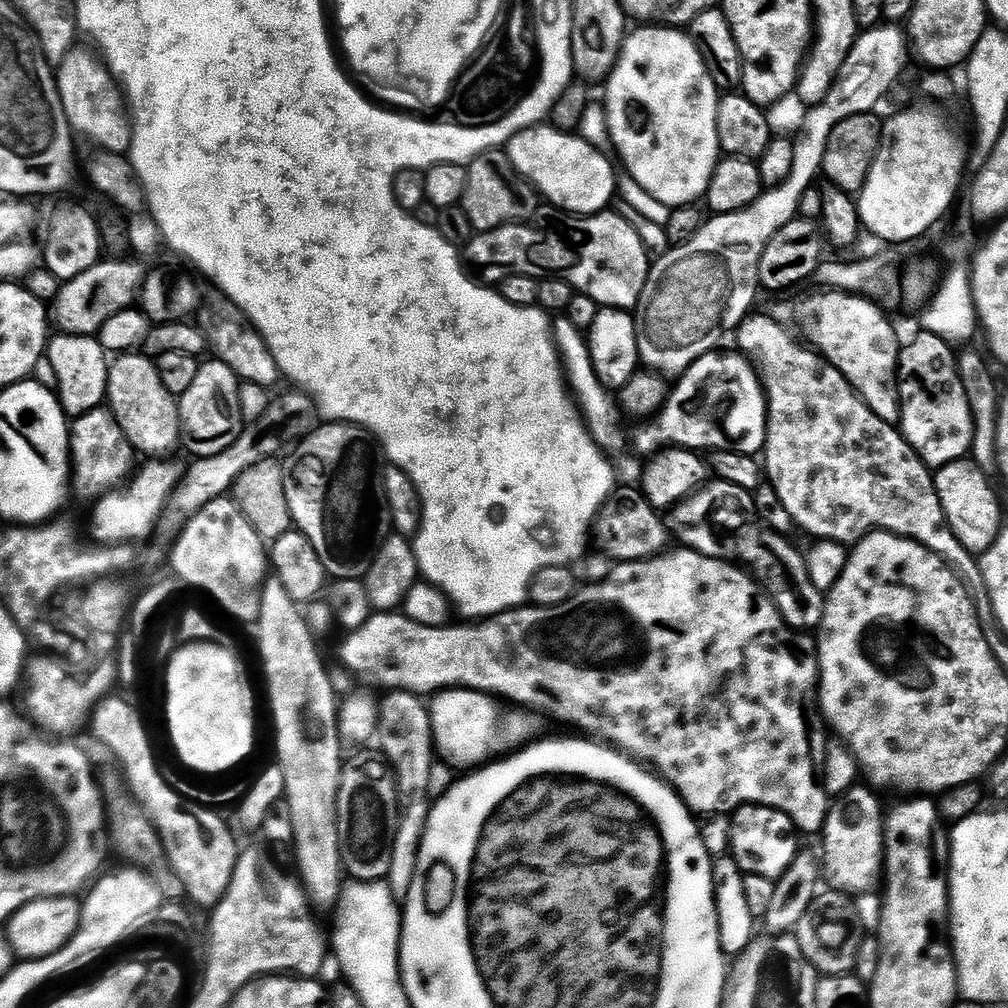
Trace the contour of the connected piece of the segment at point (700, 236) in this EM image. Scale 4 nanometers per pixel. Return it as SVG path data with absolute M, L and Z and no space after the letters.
M789 176L781 180L779 184L769 187L761 193L761 196L741 211L717 213L709 217L705 224L688 241L691 249L697 250L699 247L707 246L708 249L717 249L718 247L730 247L733 250L746 248L758 254L762 252L769 244L770 238L774 236L790 221L794 220L801 209L803 195L817 181L818 176Z

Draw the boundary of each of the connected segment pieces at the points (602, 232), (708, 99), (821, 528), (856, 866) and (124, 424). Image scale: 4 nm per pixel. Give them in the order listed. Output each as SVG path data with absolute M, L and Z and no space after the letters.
M563 210L549 211L542 213L533 224L505 222L494 230L473 235L473 240L468 244L468 252L466 248L467 259L472 259L480 268L492 268L496 278L514 274L539 277L540 272L548 272L544 274L563 278L575 289L584 288L585 294L596 303L596 306L635 309L643 301L644 288L648 285L650 253L634 226L612 210L592 216L578 216Z
M640 26L637 32L629 34L628 41L627 38L623 41L620 58L607 77L606 83L609 84L608 104L606 103L607 135L610 137L611 147L614 146L620 151L620 156L624 159L625 166L628 167L627 175L635 179L638 186L648 191L658 202L664 203L670 209L703 201L707 197L712 176L716 173L716 165L722 159L718 138L718 106L722 96L712 80L712 75L708 73L708 64L696 41L687 31L676 26Z
M818 355L812 364L808 364L808 360L804 360L804 364L784 364L784 372L772 376L776 396L766 400L768 433L762 453L766 480L789 512L793 525L809 532L817 541L832 541L843 546L855 545L873 530L906 536L943 558L949 568L960 575L969 591L979 591L984 585L982 570L977 557L958 542L948 524L938 498L933 469L912 449L897 425L887 424L858 392L849 388L848 379L842 373L836 376L836 384L828 384L828 376L824 376L824 380L812 376L819 361Z
M853 786L839 797L829 807L828 820L824 823L822 839L824 839L824 858L822 854L822 864L828 867L828 876L832 879L831 887L844 894L852 892L864 892L867 888L877 887L882 876L884 866L884 833L882 831L882 808L876 801L876 796L868 788Z
M120 354L111 361L106 397L107 403L112 403L111 415L137 453L171 453L168 451L182 440L180 405L177 397L166 390L159 367L146 357L136 355L140 354Z

